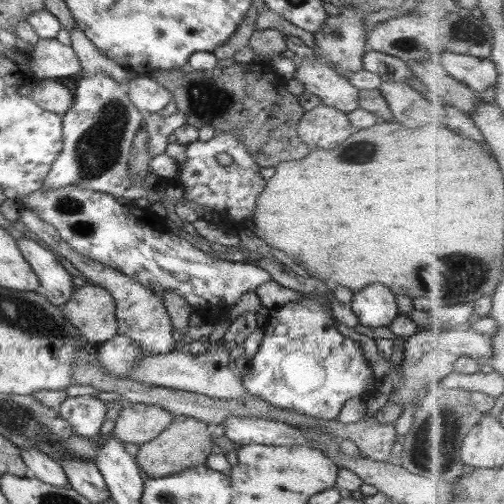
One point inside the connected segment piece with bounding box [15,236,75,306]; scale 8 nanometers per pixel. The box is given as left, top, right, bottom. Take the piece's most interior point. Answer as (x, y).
(54, 276)

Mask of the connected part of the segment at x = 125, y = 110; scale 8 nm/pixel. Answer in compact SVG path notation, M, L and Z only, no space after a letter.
M101 71L81 77L76 83L73 102L62 115L62 149L51 164L40 190L47 192L75 186L79 190L95 190L129 201L145 198L150 204L161 202L162 195L145 186L136 187L127 172L127 153L141 125L143 113L133 106L124 86Z

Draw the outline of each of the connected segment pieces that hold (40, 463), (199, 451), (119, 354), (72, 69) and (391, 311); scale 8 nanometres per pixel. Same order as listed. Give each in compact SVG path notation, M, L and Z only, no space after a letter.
M36 449L20 450L19 456L28 468L29 475L34 475L41 482L51 484L51 486L68 487L67 477L59 462Z
M175 415L169 422L169 426L156 438L139 446L134 462L138 469L145 472L149 478L161 478L161 476L177 474L189 466L205 465L213 445L210 429L195 418Z
M115 332L115 336L111 336L109 340L97 344L96 350L97 361L105 367L109 375L117 379L128 378L128 370L133 365L133 359L145 355L135 342L121 336L119 332Z
M40 39L27 57L34 80L67 78L81 70L70 45L63 45L56 39Z
M370 284L354 292L349 306L361 326L400 326L395 296L383 284Z

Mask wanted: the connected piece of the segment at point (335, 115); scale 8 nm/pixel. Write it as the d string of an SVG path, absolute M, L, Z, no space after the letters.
M317 105L309 111L305 111L301 115L301 118L298 120L298 125L296 126L297 136L307 146L325 150L337 147L337 145L343 143L343 141L356 130L354 126L349 124L346 113L323 105Z

